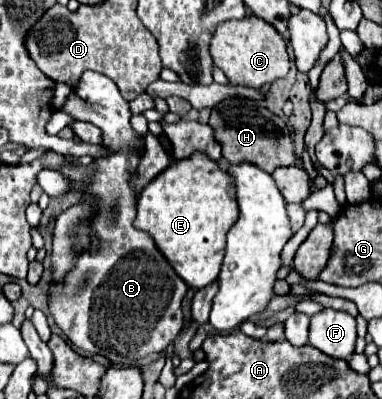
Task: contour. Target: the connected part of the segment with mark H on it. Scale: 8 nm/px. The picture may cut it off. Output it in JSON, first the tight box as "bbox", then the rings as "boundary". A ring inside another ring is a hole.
{"bbox":[210,98,296,174],"boundary":[[[228,98],[228,102],[220,102],[220,106],[212,110],[210,126],[214,128],[216,140],[222,146],[222,156],[228,164],[250,162],[272,174],[276,168],[294,166],[296,162],[294,142],[290,134],[286,134],[286,122],[258,102],[248,102],[244,98]]]}

